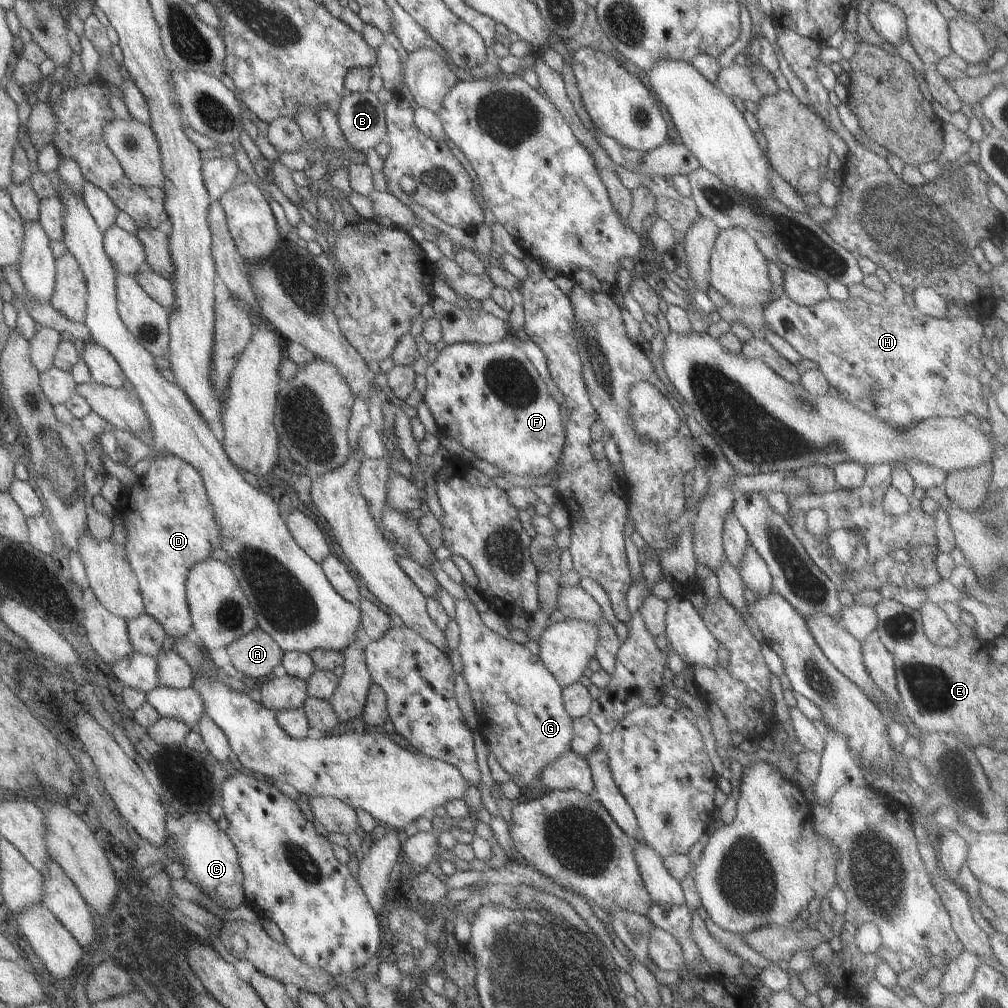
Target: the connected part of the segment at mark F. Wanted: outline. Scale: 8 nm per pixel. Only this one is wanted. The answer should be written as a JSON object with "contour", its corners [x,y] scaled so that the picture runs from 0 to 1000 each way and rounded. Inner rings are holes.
{"contour":[[[456,339],[443,342],[423,367],[423,387],[420,399],[429,408],[437,433],[449,435],[474,455],[482,457],[499,468],[516,473],[538,473],[556,458],[561,442],[561,424],[556,403],[548,395],[544,383],[510,339],[492,340]]]}

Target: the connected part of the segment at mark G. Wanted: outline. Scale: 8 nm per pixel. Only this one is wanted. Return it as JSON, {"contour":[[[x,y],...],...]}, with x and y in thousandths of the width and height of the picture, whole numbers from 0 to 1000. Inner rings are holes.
{"contour":[[[469,592],[451,594],[452,616],[456,622],[454,647],[458,653],[458,673],[464,681],[464,688],[473,708],[473,723],[486,740],[498,762],[506,769],[507,775],[517,783],[522,783],[534,773],[540,760],[556,752],[556,748],[565,744],[569,730],[568,713],[560,703],[558,683],[552,673],[542,665],[537,653],[528,649],[520,640],[513,639],[483,623],[474,605],[470,602]]]}

